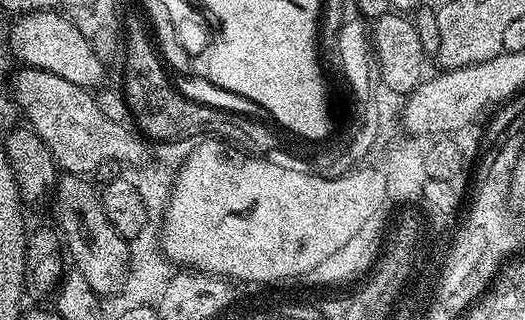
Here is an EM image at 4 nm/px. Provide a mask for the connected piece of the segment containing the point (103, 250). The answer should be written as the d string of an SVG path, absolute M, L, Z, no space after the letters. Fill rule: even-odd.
M62 174L55 188L57 194L56 226L65 230L69 238L69 255L73 258L72 266L91 287L98 291L116 290L125 269L125 238L111 225L103 205L98 188L88 183L89 179L80 175Z

